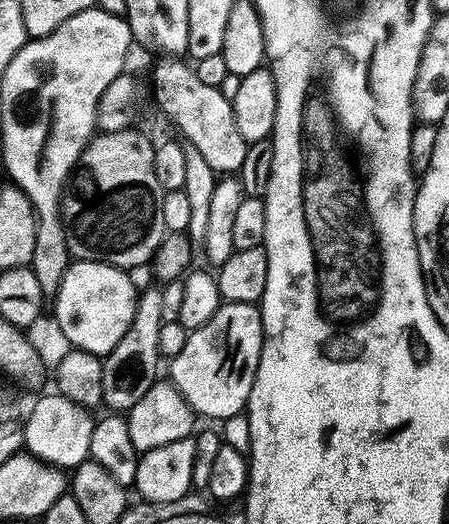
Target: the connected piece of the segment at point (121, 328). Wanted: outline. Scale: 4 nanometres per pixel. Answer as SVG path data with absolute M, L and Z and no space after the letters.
M74 260L67 268L64 278L60 282L60 290L53 297L54 316L58 319L58 328L66 335L67 345L90 352L93 356L105 358L109 352L124 338L124 334L134 321L134 306L136 291L127 273L120 268L113 268L110 264L101 264L95 260Z

